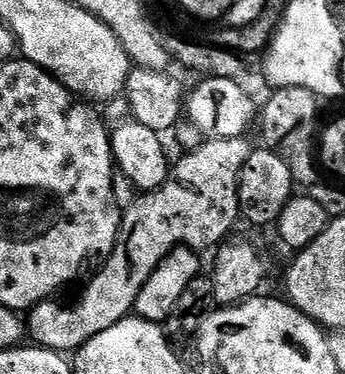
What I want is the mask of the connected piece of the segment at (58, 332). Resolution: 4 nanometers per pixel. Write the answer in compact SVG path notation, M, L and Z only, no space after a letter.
M246 138L241 139L207 139L206 141L199 144L198 147L188 150L187 155L179 164L172 166L169 171L169 178L166 183L157 191L149 191L140 194L136 198L135 203L131 208L123 211L123 224L119 227L119 236L115 242L115 251L111 256L108 257L107 262L103 264L102 267L98 268L90 276L91 284L83 291L83 296L79 299L79 304L76 307L58 307L55 301L48 301L45 303L39 303L36 307L32 307L29 314L25 319L25 331L29 336L30 342L32 344L47 347L51 351L57 351L60 353L70 353L78 352L79 348L83 347L87 342L89 342L93 337L97 337L97 333L105 333L105 329L109 329L113 325L117 325L125 318L128 318L132 314L133 308L135 306L135 298L137 293L141 293L141 289L145 285L145 281L149 281L149 277L157 269L157 265L161 265L161 261L165 261L165 257L173 250L175 247L190 247L191 250L200 253L206 252L206 247L211 247L210 249L215 249L220 246L228 238L227 235L235 227L235 219L240 218L239 213L239 174L241 169L245 165L245 161L251 156L253 150L252 144L247 144L248 140Z

